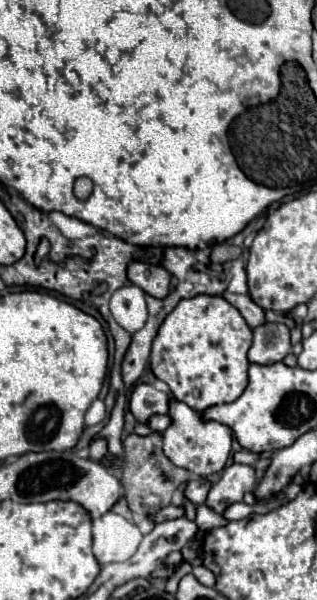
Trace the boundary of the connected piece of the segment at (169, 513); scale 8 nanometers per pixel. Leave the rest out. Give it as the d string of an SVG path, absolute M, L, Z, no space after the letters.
M168 505L162 511L158 511L156 515L152 515L154 523L162 523L164 519L176 519L178 515L184 515L184 507L176 507L176 505Z

